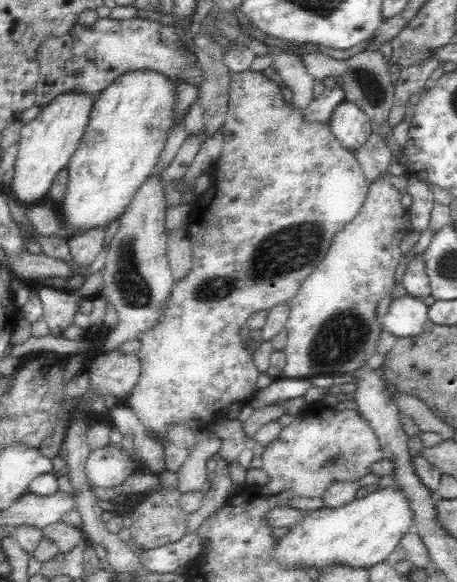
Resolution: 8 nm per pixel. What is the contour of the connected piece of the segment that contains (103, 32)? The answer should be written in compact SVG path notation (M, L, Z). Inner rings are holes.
M99 17L93 27L84 28L76 24L64 36L50 36L42 44L39 49L39 80L35 101L20 115L22 124L32 122L55 96L68 91L97 95L124 71L150 69L180 84L189 84L198 89L202 84L202 67L197 55L185 46L173 26L162 25L157 21Z

